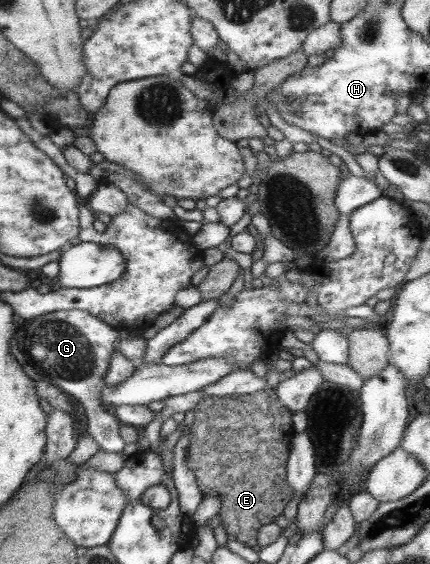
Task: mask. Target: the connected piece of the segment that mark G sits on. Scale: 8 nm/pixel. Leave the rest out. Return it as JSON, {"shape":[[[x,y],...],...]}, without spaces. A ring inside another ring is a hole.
{"shape":[[[62,310],[39,315],[30,323],[23,323],[19,335],[19,345],[24,354],[30,355],[38,367],[48,367],[42,371],[50,383],[78,400],[88,418],[87,435],[100,446],[100,450],[108,453],[120,453],[124,449],[118,421],[108,415],[98,401],[100,390],[105,385],[103,377],[118,339],[119,333],[113,327],[86,310]]]}

